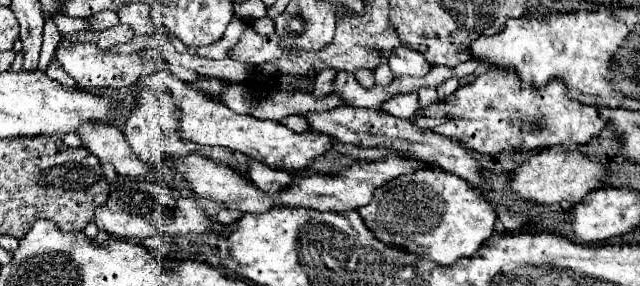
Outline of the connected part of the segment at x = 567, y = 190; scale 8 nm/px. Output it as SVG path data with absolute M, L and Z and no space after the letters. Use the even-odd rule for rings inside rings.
M553 146L553 148L545 148L537 154L533 154L515 172L511 172L509 186L525 202L537 202L537 204L571 202L571 204L577 204L579 200L583 200L583 196L587 192L599 188L603 178L605 178L603 166L595 158L589 158L577 150Z

